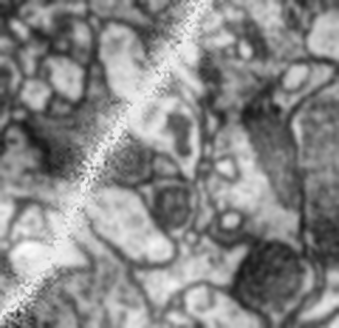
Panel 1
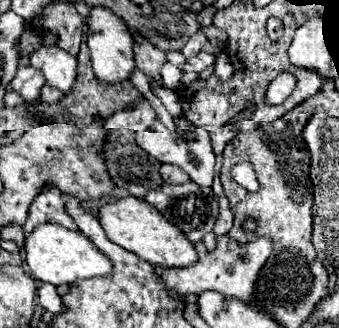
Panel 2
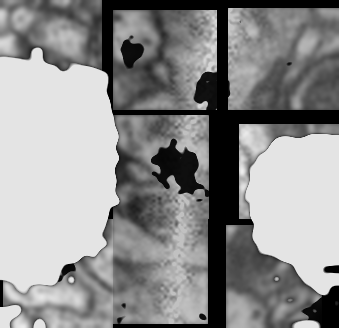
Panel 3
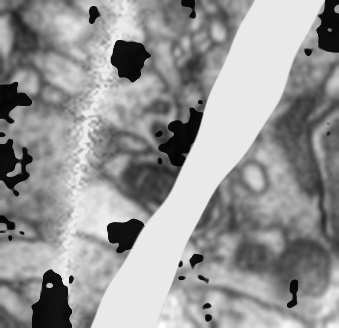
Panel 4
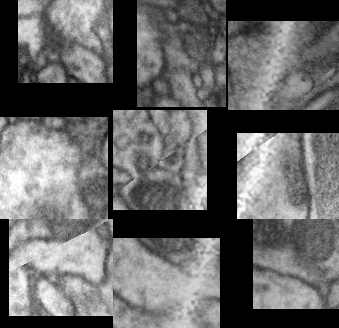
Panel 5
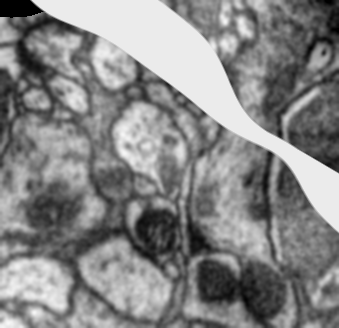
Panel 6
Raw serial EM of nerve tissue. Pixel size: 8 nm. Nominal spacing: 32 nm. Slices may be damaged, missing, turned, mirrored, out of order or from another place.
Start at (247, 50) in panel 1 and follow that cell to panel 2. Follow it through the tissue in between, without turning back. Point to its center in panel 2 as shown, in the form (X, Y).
(223, 69)

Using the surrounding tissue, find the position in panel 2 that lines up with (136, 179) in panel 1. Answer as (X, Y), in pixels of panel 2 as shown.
(146, 190)

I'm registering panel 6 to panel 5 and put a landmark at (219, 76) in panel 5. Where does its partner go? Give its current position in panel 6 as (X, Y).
(224, 44)

